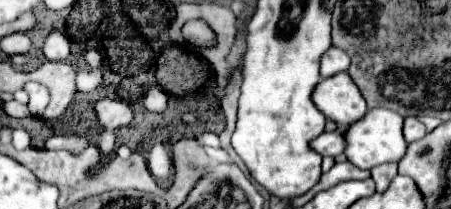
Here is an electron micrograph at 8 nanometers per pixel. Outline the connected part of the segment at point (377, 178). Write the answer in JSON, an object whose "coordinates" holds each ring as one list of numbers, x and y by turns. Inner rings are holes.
{"coordinates":[[388,162,388,164,380,164,372,170,372,178,376,182,376,192,386,190,386,186,390,184,390,180,396,176,396,162]]}

